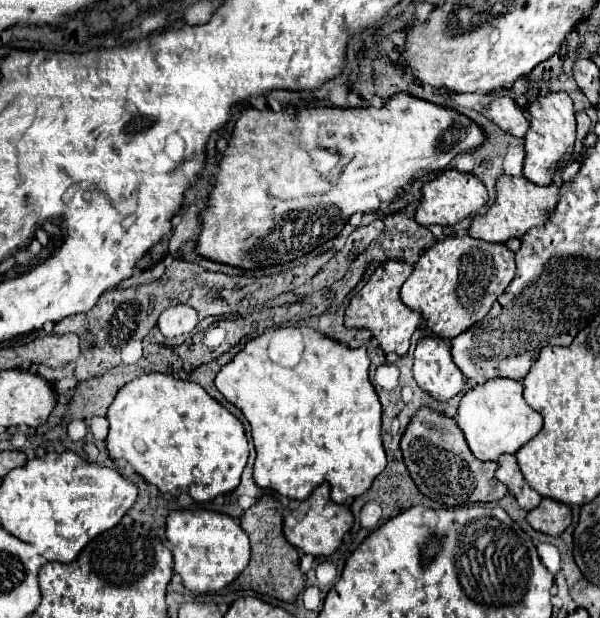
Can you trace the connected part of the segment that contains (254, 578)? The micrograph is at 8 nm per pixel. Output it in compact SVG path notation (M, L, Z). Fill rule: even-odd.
M262 495L254 507L250 507L242 521L242 529L250 537L252 557L244 573L238 577L238 585L242 589L252 589L280 601L296 601L296 597L304 591L304 577L300 571L300 553L294 545L284 539L282 533L282 505L274 495Z

